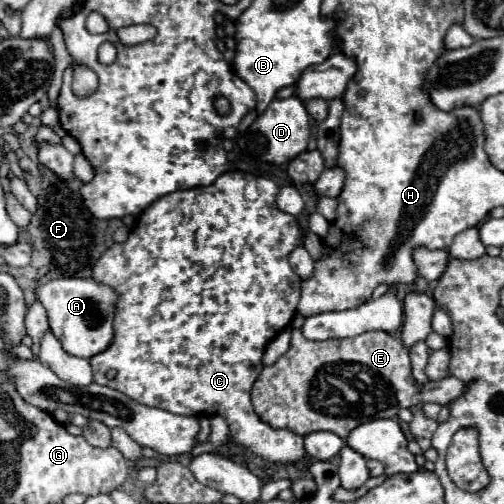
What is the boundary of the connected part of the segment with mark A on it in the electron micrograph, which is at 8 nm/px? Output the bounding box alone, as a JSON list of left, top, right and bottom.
[36,277,116,357]

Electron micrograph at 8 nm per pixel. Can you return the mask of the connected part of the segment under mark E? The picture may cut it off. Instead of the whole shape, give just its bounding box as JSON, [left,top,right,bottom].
[252,329,466,439]

